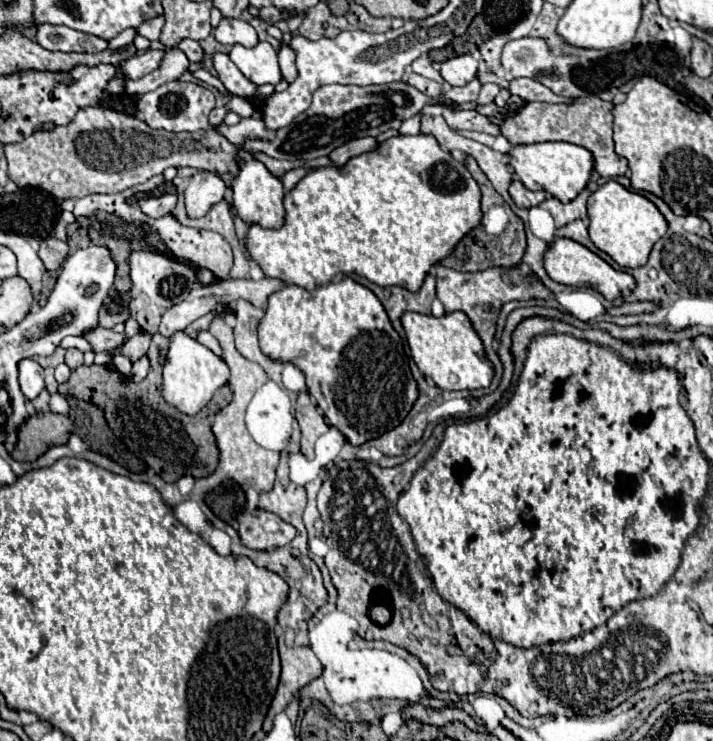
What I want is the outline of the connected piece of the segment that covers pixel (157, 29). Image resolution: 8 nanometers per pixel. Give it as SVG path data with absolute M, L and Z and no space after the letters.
M158 15L158 17L154 17L154 19L144 21L144 23L138 27L138 35L144 35L144 37L148 37L150 41L154 41L154 39L160 39L162 27L164 27L164 15Z

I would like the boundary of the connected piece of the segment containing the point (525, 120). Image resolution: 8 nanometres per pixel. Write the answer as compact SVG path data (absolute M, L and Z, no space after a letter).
M574 97L572 103L524 103L514 115L506 117L500 125L502 135L512 143L542 143L542 141L568 141L588 149L594 157L594 171L604 177L624 175L628 161L614 153L612 141L612 101L602 101L598 97Z

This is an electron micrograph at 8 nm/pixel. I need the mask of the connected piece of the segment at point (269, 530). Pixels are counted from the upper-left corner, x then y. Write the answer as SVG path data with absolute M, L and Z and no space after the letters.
M264 509L242 511L236 515L236 521L242 543L258 551L286 545L296 535L296 529L290 523L282 521L278 515L268 513Z

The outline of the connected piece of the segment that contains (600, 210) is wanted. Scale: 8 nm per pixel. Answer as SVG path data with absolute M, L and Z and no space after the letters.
M606 181L588 197L588 219L592 243L608 253L620 267L642 267L648 261L652 245L666 233L668 225L652 201L640 193L624 189L616 181Z

